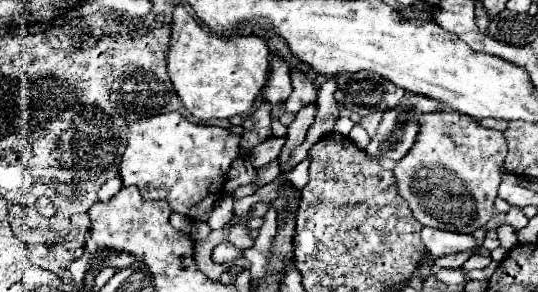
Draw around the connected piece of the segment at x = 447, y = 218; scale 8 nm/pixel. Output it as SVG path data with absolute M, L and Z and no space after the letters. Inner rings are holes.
M446 108L444 112L420 116L420 124L422 128L416 138L416 144L412 146L408 156L396 162L394 168L398 194L410 204L414 218L422 226L472 234L478 228L482 228L494 214L494 200L498 196L498 184L502 178L502 166L506 158L506 140L502 132L484 128L476 120L450 108Z

